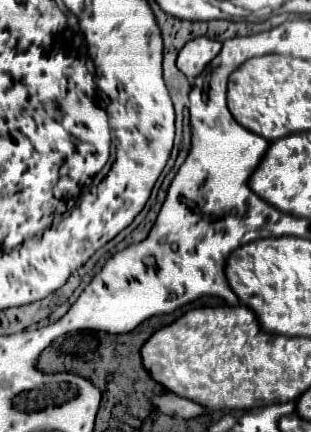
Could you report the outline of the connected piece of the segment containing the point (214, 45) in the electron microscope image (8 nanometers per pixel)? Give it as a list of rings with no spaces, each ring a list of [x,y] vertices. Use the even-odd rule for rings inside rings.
[[[195,38],[181,48],[177,58],[177,68],[189,80],[195,80],[195,76],[199,76],[199,72],[203,72],[203,68],[217,56],[219,48],[221,42],[213,38]]]

